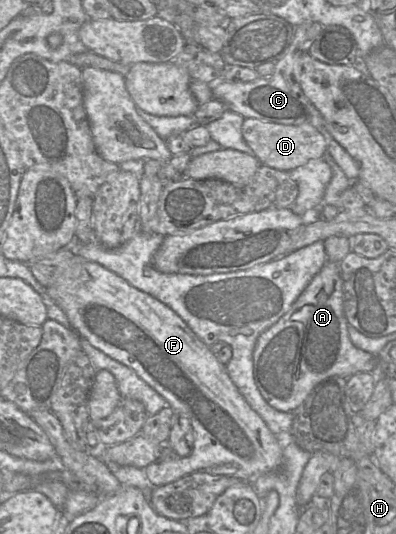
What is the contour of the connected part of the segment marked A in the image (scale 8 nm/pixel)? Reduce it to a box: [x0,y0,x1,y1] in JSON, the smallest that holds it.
[253,260,377,413]

